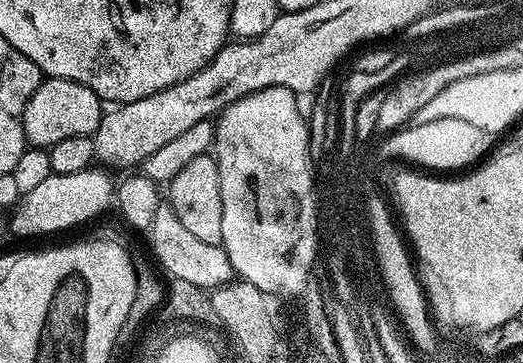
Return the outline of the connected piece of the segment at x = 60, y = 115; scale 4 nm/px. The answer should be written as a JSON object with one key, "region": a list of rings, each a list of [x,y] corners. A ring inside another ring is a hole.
{"region":[[[62,77],[42,80],[41,86],[31,95],[23,111],[23,131],[25,140],[33,147],[48,147],[63,139],[72,137],[93,137],[103,116],[101,98],[78,81],[68,81]]]}

